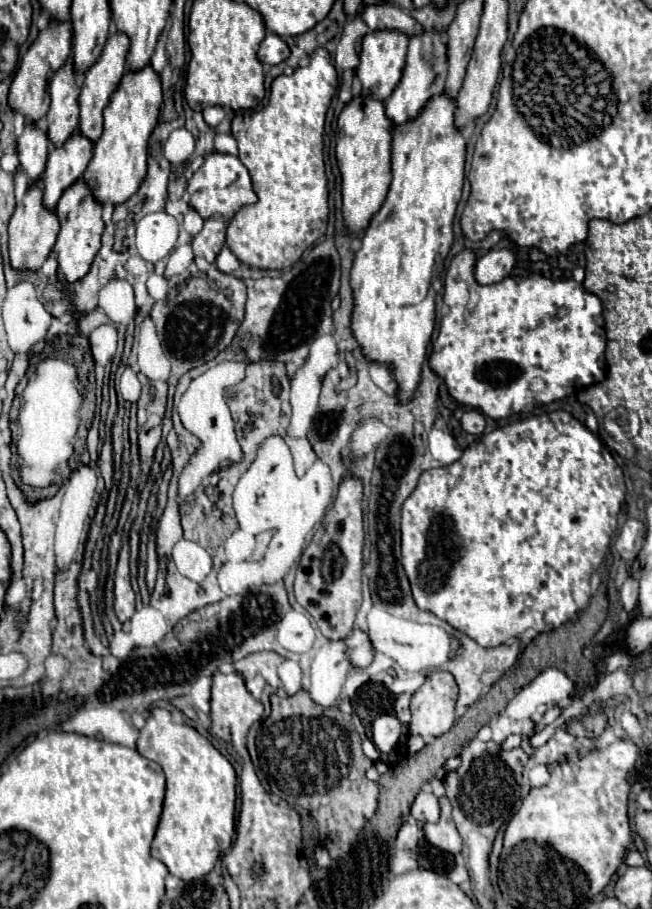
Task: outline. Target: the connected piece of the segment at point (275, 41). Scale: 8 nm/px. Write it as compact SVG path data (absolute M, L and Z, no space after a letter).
M267 33L261 47L259 47L259 53L257 53L257 59L265 65L277 65L281 61L285 61L289 57L289 47L287 43L275 35L275 33Z

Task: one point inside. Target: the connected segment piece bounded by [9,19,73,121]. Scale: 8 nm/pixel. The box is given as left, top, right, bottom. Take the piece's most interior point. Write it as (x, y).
(29, 95)

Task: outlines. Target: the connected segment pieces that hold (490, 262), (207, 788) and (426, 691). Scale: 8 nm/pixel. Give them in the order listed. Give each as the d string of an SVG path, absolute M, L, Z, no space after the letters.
M491 249L475 263L475 279L481 285L493 285L509 277L515 263L515 255L509 249Z
M155 707L139 731L137 751L161 765L167 777L161 821L151 845L151 855L163 861L171 875L193 881L213 871L221 853L229 851L235 835L235 785L233 765L193 727L177 725L167 709Z
M435 671L411 699L409 731L421 737L437 737L449 731L455 721L457 685L453 675Z

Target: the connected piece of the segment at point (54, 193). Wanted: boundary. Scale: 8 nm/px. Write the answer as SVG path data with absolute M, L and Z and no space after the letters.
M75 129L73 135L61 147L51 149L43 179L45 207L53 209L61 193L85 173L85 167L93 157L93 147L95 143L89 143L89 139L85 139L85 135Z

